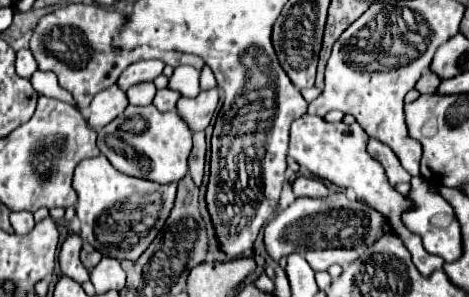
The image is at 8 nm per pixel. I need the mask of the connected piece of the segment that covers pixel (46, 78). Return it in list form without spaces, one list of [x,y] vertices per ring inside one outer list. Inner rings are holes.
[[[35,71],[35,75],[31,77],[31,83],[33,83],[35,91],[41,93],[41,95],[59,99],[59,101],[69,103],[73,106],[76,105],[71,93],[63,91],[63,89],[57,85],[57,79],[55,79],[55,75],[53,75],[51,71]]]

